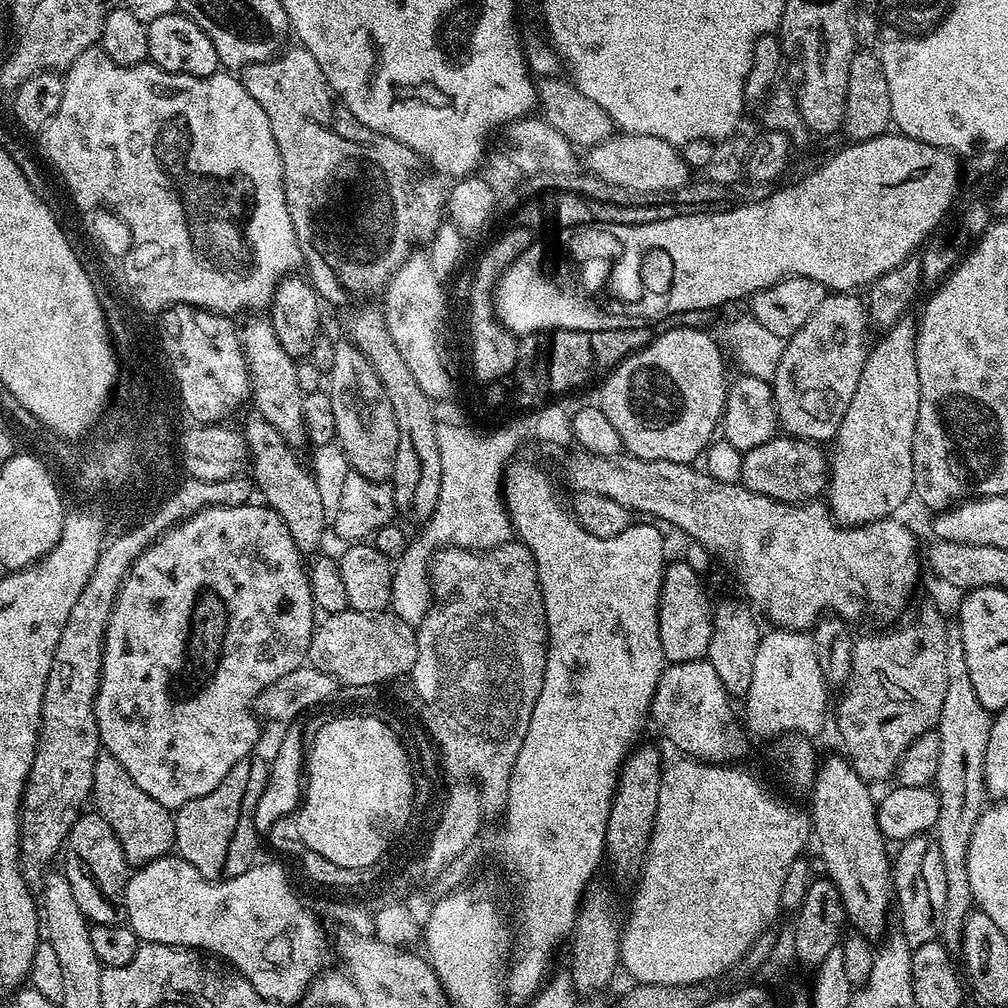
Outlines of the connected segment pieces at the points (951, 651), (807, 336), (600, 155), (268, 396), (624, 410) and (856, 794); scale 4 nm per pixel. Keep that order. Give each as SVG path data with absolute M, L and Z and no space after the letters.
M949 631L946 698L942 702L940 721L934 729L940 736L938 770L934 781L934 788L938 792L938 818L934 827L934 839L938 842L938 850L942 850L942 870L946 870L946 914L942 940L948 946L959 945L964 933L964 920L974 908L966 858L970 834L974 834L974 826L986 807L984 759L993 719L993 713L987 712L982 702L978 702L978 694L974 694L974 682L970 682L970 670L966 670L966 654L959 631Z
M847 292L825 295L822 306L810 314L806 326L787 337L778 370L770 383L776 406L775 419L790 437L813 442L831 441L846 414L846 406L850 406L850 398L854 398L854 390L858 390L858 378L870 347L870 325L865 301L856 296L859 295Z
M614 134L587 149L588 168L600 180L628 192L676 192L688 180L690 169L677 145L650 134Z
M267 317L252 319L240 333L249 370L250 398L255 404L255 411L280 432L289 446L300 448L307 441L307 433L302 410L304 392L300 390L295 359L286 354L285 348L278 342L276 330Z
M669 327L655 337L640 352L625 358L607 373L600 388L598 406L610 418L614 430L618 430L621 445L631 455L643 460L667 460L679 464L692 464L695 456L712 443L724 418L724 404L730 385L730 377L724 373L724 356L720 348L698 328Z
M837 754L837 756L828 756L819 761L818 767L816 769L816 779L812 781L812 787L810 789L810 795L812 795L812 820L810 816L810 828L814 833L814 840L820 843L820 860L824 863L824 868L826 871L827 879L832 881L832 884L838 890L838 894L842 898L842 906L844 907L844 914L847 923L851 925L855 931L861 933L861 935L867 938L877 938L883 937L885 935L886 929L884 927L888 924L888 903L891 905L894 900L894 889L892 886L892 877L890 875L890 852L888 856L889 845L886 843L885 836L882 830L879 828L879 822L876 821L876 810L877 801L873 798L870 789L869 781L863 780L859 774L852 769L851 764L848 763L847 759L843 755Z

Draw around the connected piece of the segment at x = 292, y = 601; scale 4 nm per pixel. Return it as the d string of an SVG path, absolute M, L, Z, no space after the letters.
M249 502L229 508L204 508L153 542L128 570L128 576L116 596L104 635L104 665L100 671L100 692L96 695L96 725L100 731L103 751L118 758L118 762L126 766L126 774L130 774L130 778L134 778L134 782L138 782L138 786L142 786L142 790L154 798L154 802L162 802L162 806L169 810L181 808L186 806L186 802L210 794L219 786L222 778L230 774L233 766L255 753L252 751L260 740L262 725L253 711L256 696L303 665L308 655L314 627L314 605L305 563L297 546L294 546L286 522L272 507L256 503Z

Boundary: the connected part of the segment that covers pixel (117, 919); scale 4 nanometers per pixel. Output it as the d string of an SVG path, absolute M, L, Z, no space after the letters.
M81 814L76 817L74 826L69 830L64 839L62 849L62 871L70 882L70 890L74 890L74 902L82 910L85 920L92 924L119 924L125 919L124 887L128 884L130 865L120 845L120 839L114 834L114 830L99 814Z

